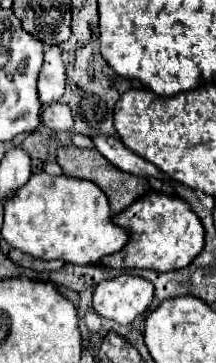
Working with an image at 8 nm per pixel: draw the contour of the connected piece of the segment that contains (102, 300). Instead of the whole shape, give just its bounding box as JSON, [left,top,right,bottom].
[93,274,153,324]

